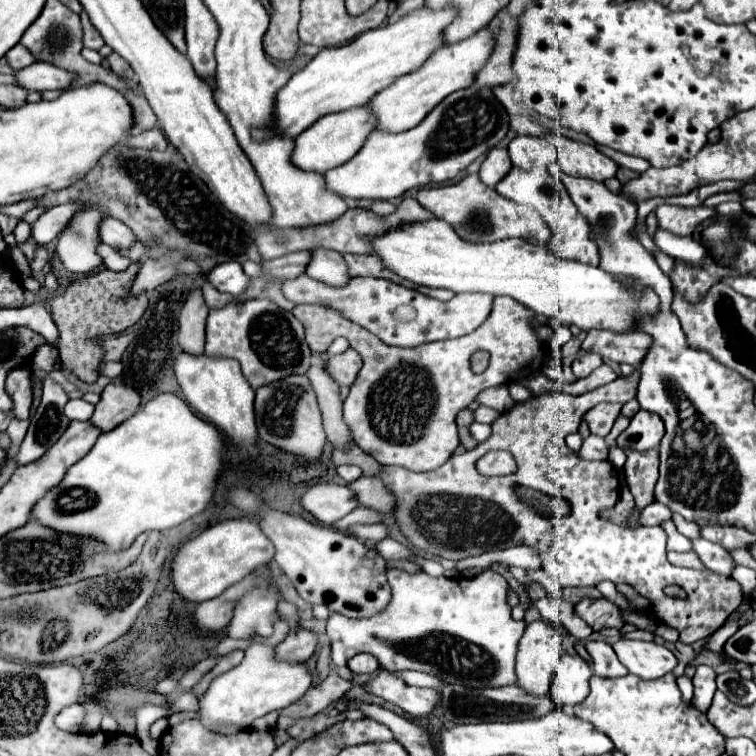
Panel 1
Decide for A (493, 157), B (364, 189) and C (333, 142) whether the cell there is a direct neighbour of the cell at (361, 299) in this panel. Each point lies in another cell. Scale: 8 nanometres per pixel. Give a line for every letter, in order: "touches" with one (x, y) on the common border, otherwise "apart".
A: apart
B: apart
C: apart

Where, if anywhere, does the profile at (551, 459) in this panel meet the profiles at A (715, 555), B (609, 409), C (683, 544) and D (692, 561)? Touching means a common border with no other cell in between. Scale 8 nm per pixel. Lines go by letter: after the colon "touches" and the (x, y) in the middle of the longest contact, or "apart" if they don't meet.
A: touches (717, 572)
B: touches (601, 402)
C: touches (665, 537)
D: touches (680, 566)

